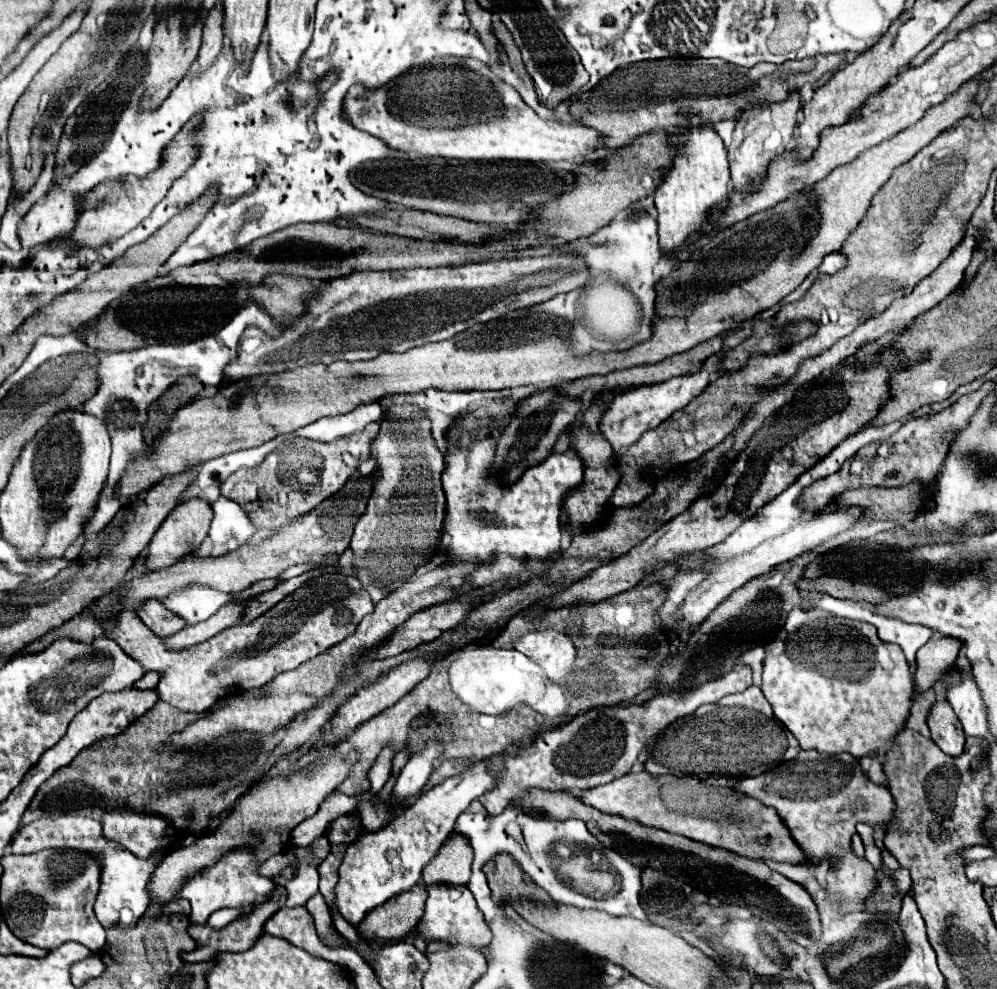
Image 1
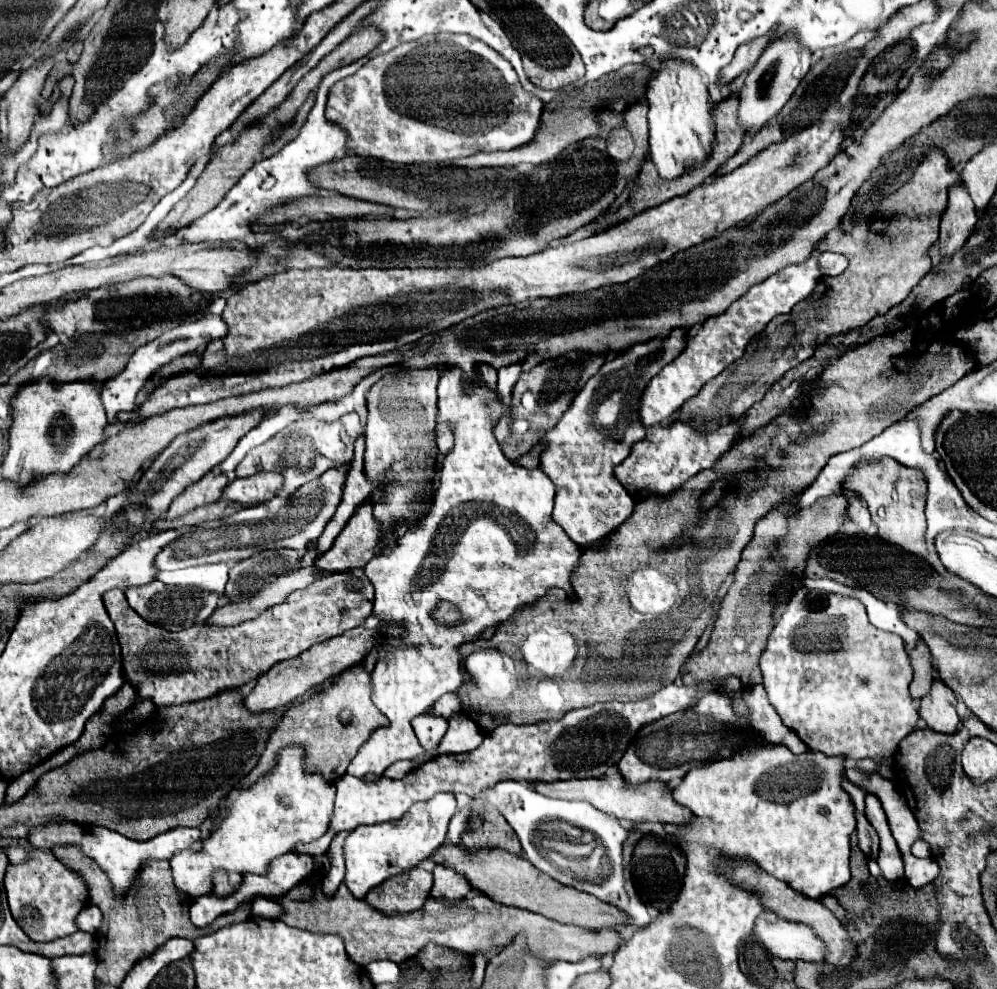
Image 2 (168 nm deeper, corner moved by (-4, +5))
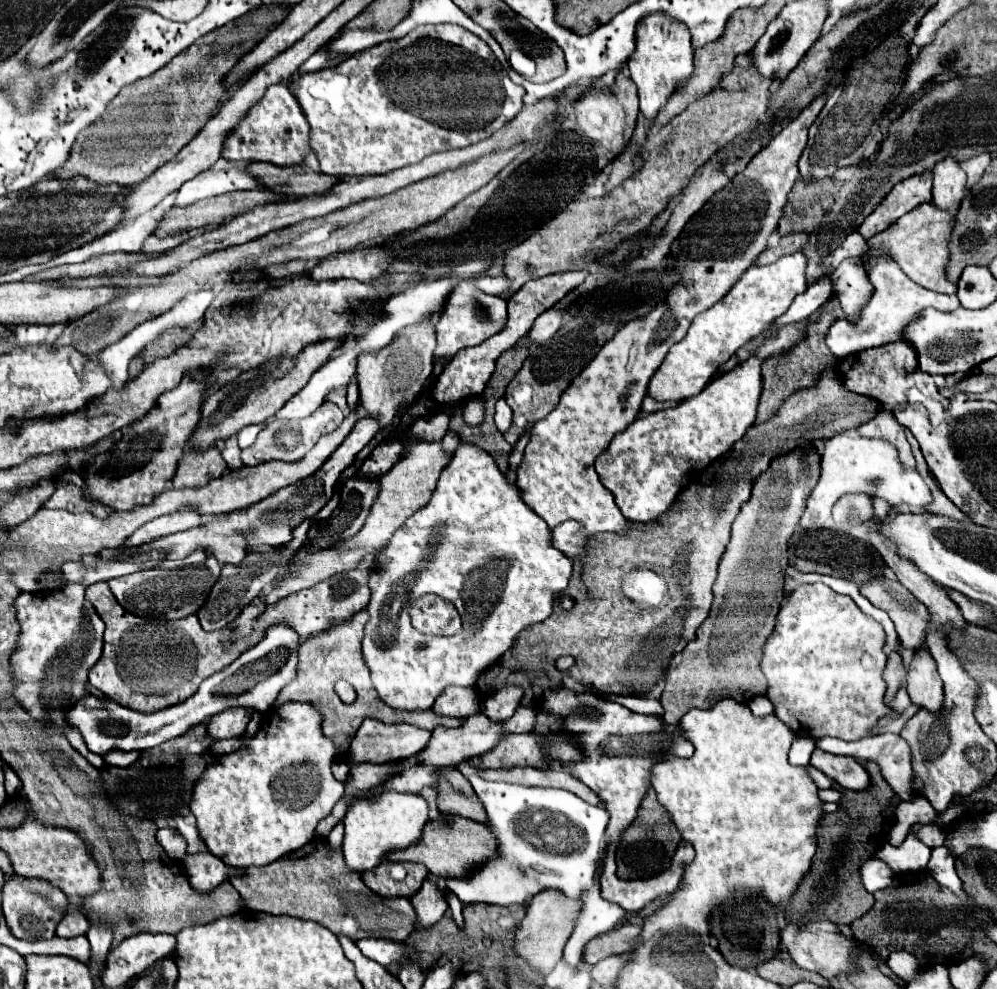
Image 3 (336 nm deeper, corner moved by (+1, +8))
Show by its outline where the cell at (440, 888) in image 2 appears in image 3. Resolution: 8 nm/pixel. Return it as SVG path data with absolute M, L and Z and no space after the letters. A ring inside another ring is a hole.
M426 879L422 889L410 899L420 921L420 929L432 927L446 911L448 911L448 901L446 901L446 891L438 887L436 881Z

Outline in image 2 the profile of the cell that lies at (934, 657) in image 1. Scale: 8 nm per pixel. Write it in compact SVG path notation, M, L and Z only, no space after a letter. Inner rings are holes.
M919 642L911 652L909 652L909 660L911 660L911 668L913 668L913 682L909 686L909 692L913 694L913 698L923 698L925 694L929 694L931 686L933 686L933 678L939 678L935 674L935 670L931 668L931 658L929 658L929 650L923 642Z

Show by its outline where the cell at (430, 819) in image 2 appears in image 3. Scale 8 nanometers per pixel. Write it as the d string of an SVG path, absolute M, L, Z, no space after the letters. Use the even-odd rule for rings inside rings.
M384 791L372 801L352 803L344 817L342 853L350 871L364 873L378 867L386 853L400 851L420 841L424 825L428 823L428 801L420 795L400 795L398 791Z

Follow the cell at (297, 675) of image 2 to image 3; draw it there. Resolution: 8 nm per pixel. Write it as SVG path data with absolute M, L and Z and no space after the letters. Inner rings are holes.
M230 707L228 711L216 713L208 721L208 733L214 739L228 739L228 737L242 735L252 713L254 711L248 711L248 707Z

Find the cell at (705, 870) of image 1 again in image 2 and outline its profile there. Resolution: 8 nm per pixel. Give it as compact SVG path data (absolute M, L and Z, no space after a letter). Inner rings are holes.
M737 866L727 870L729 878L733 878L733 882L745 886L745 890L753 890L759 892L763 896L763 902L769 910L773 910L775 914L779 914L781 918L789 918L793 922L805 922L807 926L813 928L813 932L825 942L827 946L827 956L825 960L833 966L849 966L855 958L857 958L857 948L851 942L845 926L835 918L835 914L831 910L827 910L819 900L807 900L801 898L801 894L795 894L795 890L789 890L789 886L785 886L785 882L769 876L769 874L761 874L761 870L757 870L755 866Z

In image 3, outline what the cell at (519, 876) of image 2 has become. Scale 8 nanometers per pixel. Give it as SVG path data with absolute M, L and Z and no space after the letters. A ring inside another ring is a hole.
M440 815L436 821L428 821L424 827L424 835L418 843L404 851L394 851L386 857L388 861L402 863L422 863L428 871L442 879L466 879L474 867L482 867L484 863L496 859L496 837L486 829L486 825L458 817L458 815Z

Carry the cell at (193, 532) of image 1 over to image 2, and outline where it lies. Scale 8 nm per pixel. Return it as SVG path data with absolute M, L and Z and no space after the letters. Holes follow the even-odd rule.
M211 470L201 480L187 486L185 492L171 502L171 506L167 510L167 518L179 518L181 514L189 514L199 506L213 504L219 498L219 494L227 482L229 482L229 478L225 474Z

